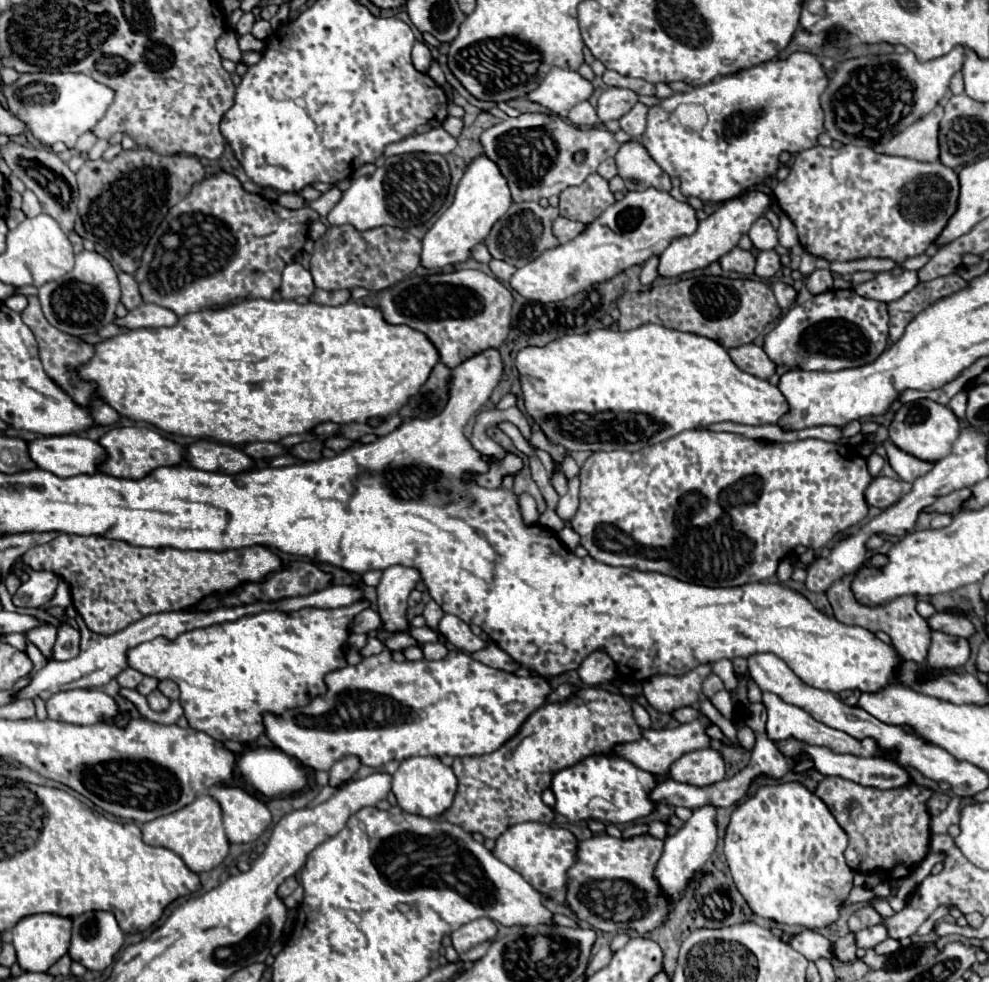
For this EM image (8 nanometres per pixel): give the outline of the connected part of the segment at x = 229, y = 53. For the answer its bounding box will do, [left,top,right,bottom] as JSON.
[217,30,241,62]

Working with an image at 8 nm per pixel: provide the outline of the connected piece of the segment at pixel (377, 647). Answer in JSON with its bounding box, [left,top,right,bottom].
[361,634,385,656]

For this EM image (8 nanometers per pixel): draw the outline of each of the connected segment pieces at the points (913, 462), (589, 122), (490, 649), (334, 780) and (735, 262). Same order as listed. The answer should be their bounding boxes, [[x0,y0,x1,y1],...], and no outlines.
[[883,440,935,482],[567,102,599,126],[471,642,519,672],[329,756,361,786],[719,248,755,276]]

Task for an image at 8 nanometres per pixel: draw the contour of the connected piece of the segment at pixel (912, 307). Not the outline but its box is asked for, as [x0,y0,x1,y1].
[889,274,967,342]

